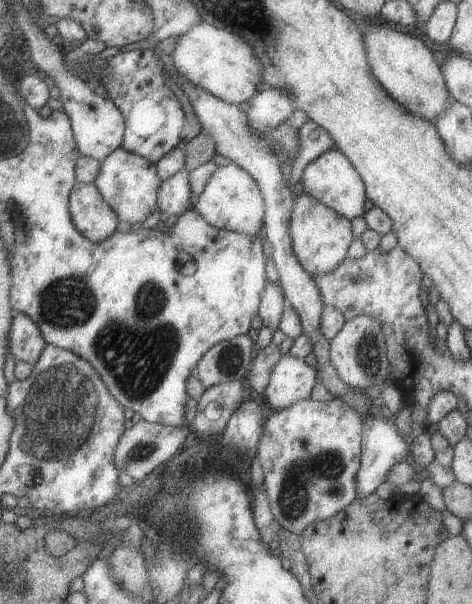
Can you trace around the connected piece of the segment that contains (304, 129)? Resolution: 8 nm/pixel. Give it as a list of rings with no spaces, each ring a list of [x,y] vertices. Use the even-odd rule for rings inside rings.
[[[310,120],[298,130],[300,135],[300,154],[292,162],[292,172],[288,181],[294,189],[298,189],[307,166],[325,152],[339,149],[331,134]]]

